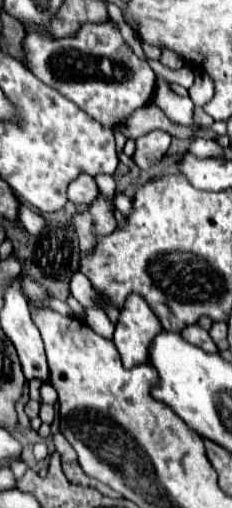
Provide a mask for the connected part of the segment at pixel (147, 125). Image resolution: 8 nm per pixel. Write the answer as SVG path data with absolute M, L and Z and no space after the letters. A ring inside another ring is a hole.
M145 105L145 109L135 111L123 125L115 125L115 131L125 133L129 139L139 139L153 129L163 129L177 139L191 139L199 129L197 127L183 127L173 123L157 105Z

